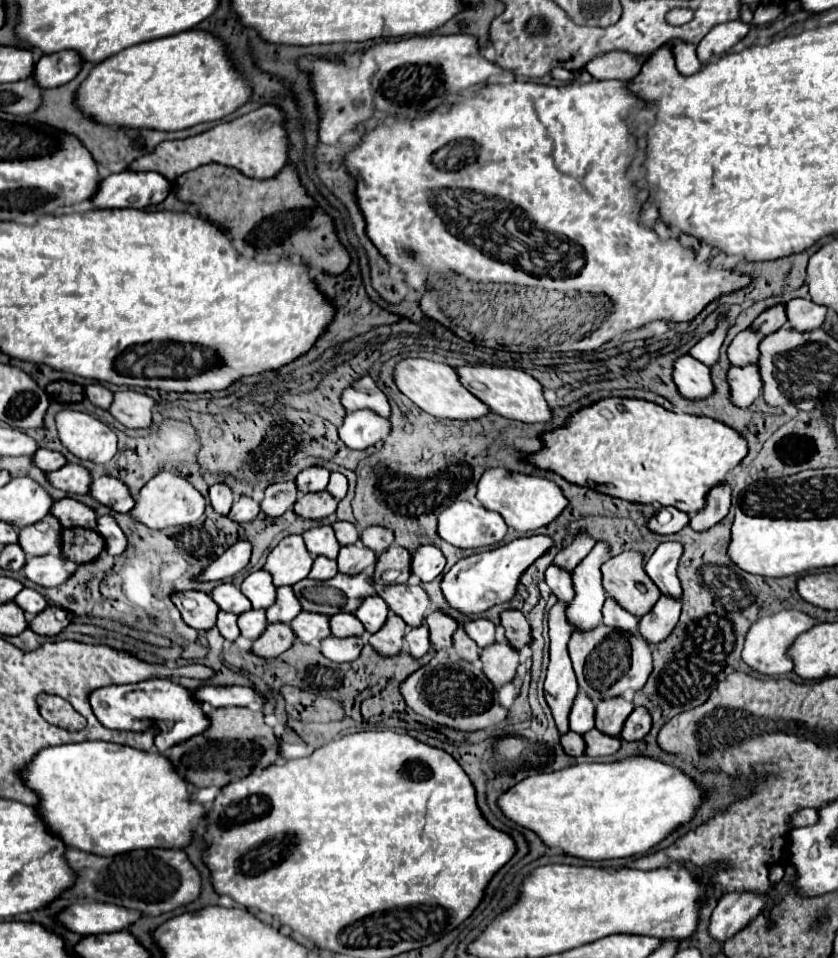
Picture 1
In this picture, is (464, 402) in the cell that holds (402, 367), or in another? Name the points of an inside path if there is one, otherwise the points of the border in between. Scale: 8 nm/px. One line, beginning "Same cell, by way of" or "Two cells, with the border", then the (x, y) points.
Same cell, by way of (462, 402)

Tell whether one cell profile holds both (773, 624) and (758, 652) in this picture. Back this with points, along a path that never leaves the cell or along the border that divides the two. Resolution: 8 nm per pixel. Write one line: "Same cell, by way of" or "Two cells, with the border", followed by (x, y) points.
Same cell, by way of (762, 652)

